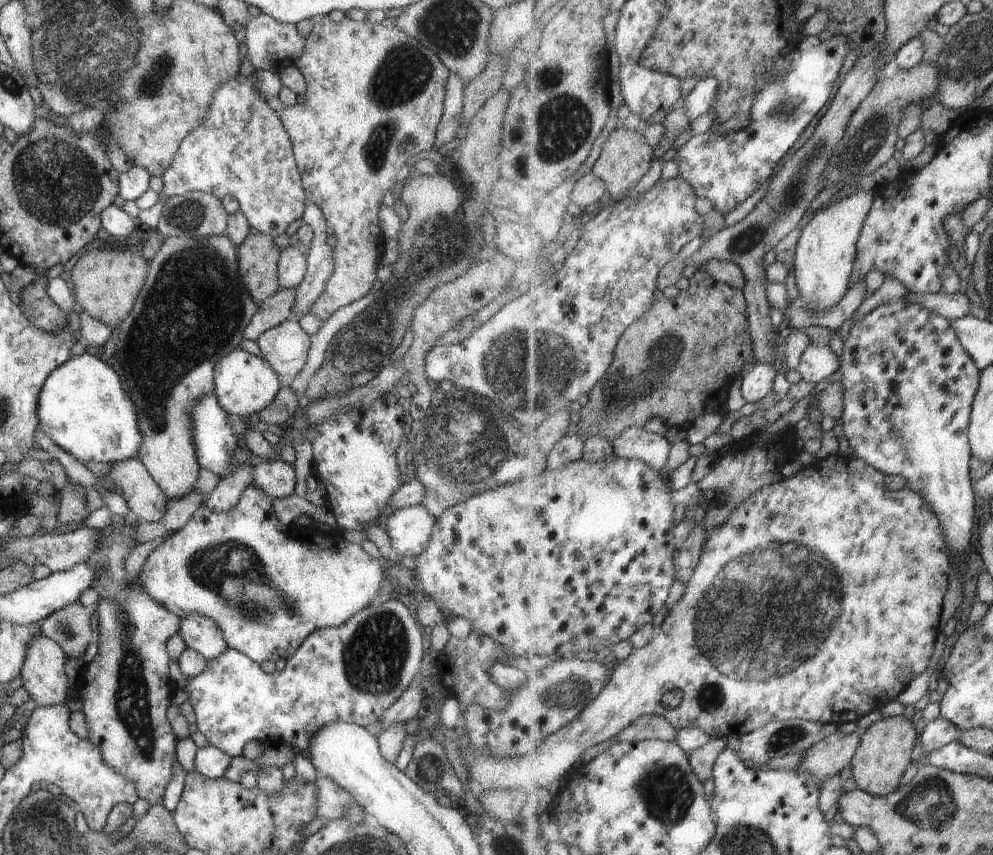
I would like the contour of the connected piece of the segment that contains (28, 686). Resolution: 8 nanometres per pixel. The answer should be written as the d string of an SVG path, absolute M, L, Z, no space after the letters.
M45 636L27 644L21 668L22 688L37 707L64 704L68 697L65 657L59 646Z

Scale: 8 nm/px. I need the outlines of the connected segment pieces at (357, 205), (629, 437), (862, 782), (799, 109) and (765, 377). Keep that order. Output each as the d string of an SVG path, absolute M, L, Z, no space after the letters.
M327 15L321 17L315 16L314 19L314 26L311 28L309 35L305 38L302 54L297 58L296 62L293 62L293 65L297 66L299 72L301 72L306 85L304 93L305 102L303 102L303 104L295 104L291 107L284 107L284 105L281 104L281 101L279 101L279 90L282 87L281 80L279 79L279 74L271 72L271 70L261 70L260 68L250 75L249 81L255 92L267 102L269 108L278 114L279 121L285 133L289 136L292 145L292 154L300 175L305 199L306 201L313 202L313 205L321 210L326 227L333 229L333 235L335 235L337 239L337 244L332 250L333 270L331 270L331 274L329 274L329 278L327 278L323 291L319 294L319 298L311 304L310 314L323 322L327 320L335 310L339 310L339 308L352 304L354 301L362 298L376 279L377 268L375 263L381 256L383 243L383 235L378 224L378 213L381 208L380 201L386 191L389 191L390 187L394 184L400 169L404 169L404 163L407 158L413 155L423 155L425 152L434 148L436 127L438 126L438 121L442 114L442 105L445 97L445 82L450 72L447 71L447 68L445 68L431 50L424 48L417 40L411 39L395 28L387 29L383 27L382 24L371 24L371 22L367 20L356 22L349 20L345 16L337 23L332 22Z
M629 428L613 442L614 452L625 460L641 460L653 470L666 468L671 453L671 444L664 436L645 432L643 428Z
M902 715L882 719L863 732L859 749L851 762L852 778L857 782L858 789L873 796L889 796L895 793L912 764L918 733L915 732L913 722Z
M845 34L823 42L817 36L802 36L797 50L791 54L793 64L789 72L767 84L755 98L751 125L737 133L723 135L709 130L692 137L675 156L680 167L678 176L692 184L697 197L711 201L713 208L724 215L743 204L760 185L771 179L777 164L797 144L809 122L829 105L849 50Z
M755 362L742 377L743 398L747 403L761 402L774 391L779 376L780 370L773 365Z

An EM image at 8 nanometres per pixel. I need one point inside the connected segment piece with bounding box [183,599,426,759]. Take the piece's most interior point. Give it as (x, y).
(352, 673)

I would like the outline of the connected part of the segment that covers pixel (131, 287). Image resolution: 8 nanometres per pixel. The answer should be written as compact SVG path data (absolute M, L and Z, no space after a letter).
M125 248L88 250L77 259L70 274L77 306L103 326L115 330L133 307L147 269L147 262L141 255L136 256Z

